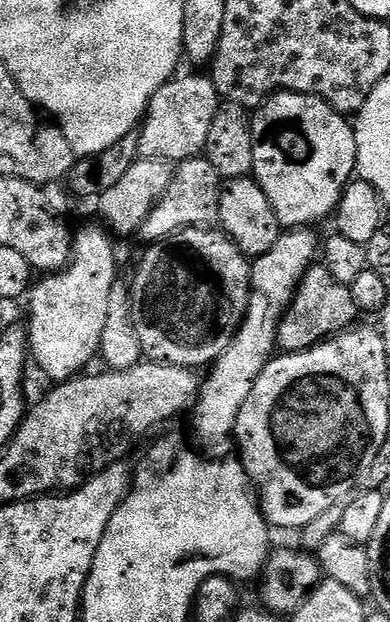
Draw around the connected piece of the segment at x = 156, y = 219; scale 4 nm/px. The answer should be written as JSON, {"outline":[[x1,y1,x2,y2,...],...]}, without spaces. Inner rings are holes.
{"outline":[[204,157,183,159,176,164,173,180,166,193,153,206,139,232,145,241,164,241,185,227,209,225,217,219,217,197,221,194,223,180,217,170]]}

